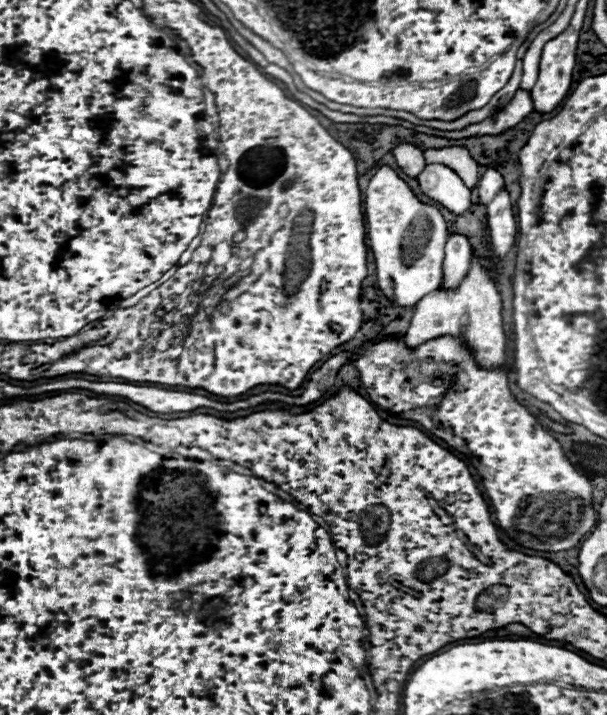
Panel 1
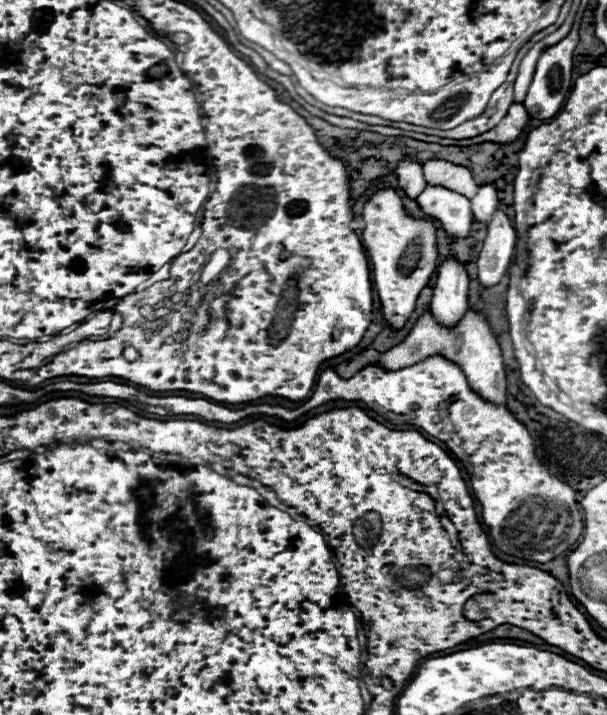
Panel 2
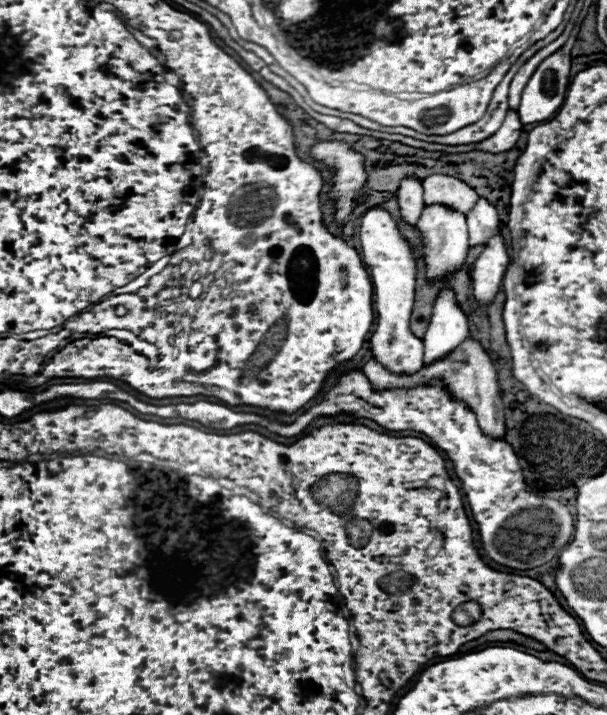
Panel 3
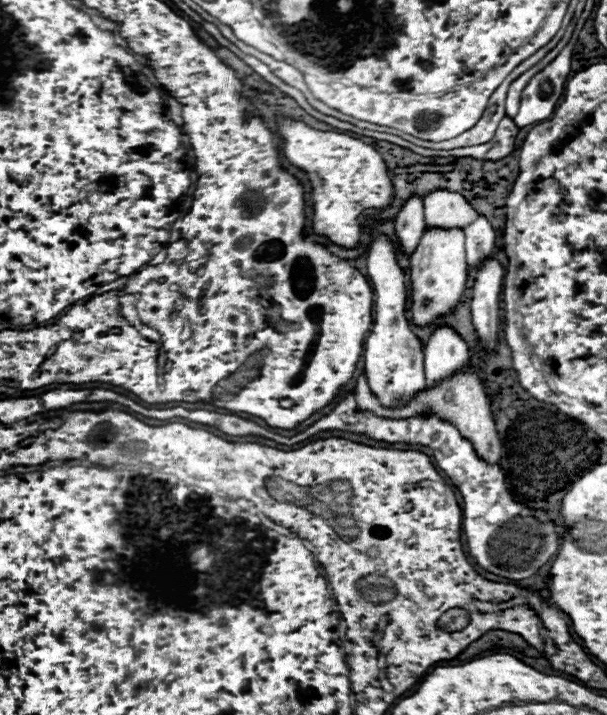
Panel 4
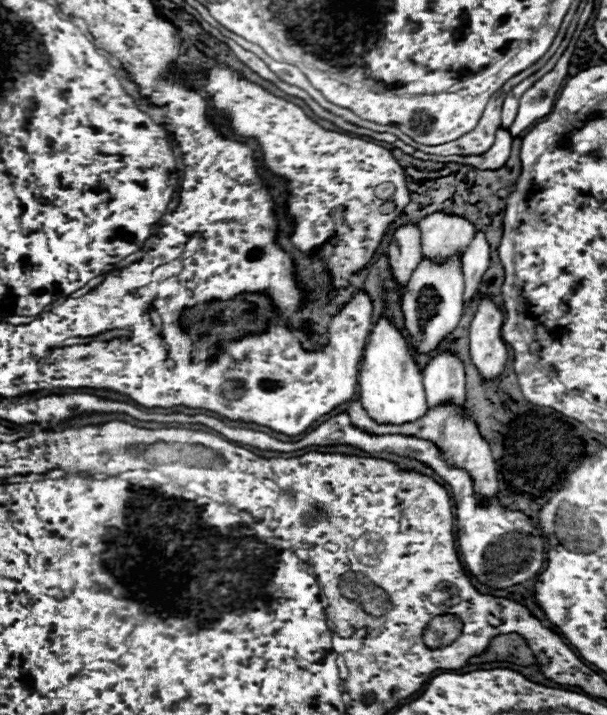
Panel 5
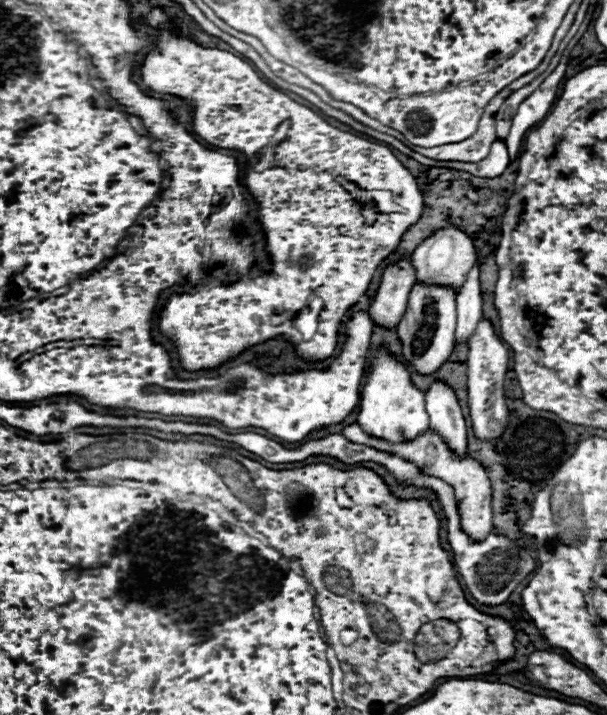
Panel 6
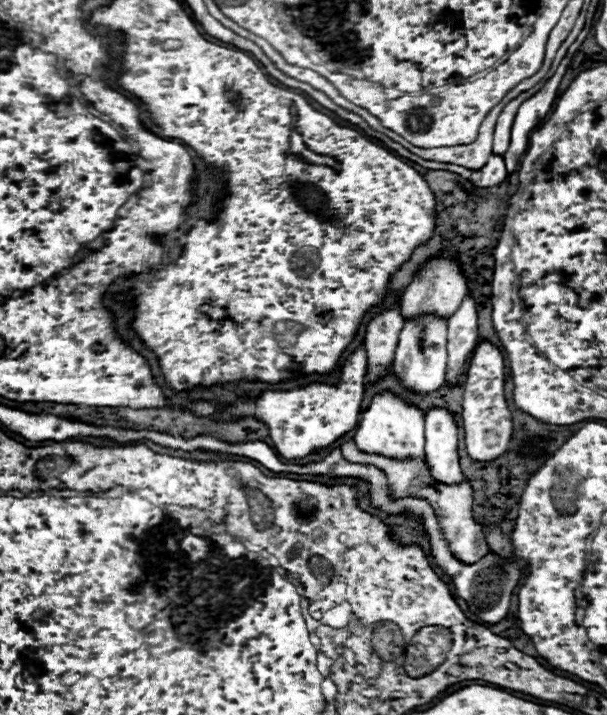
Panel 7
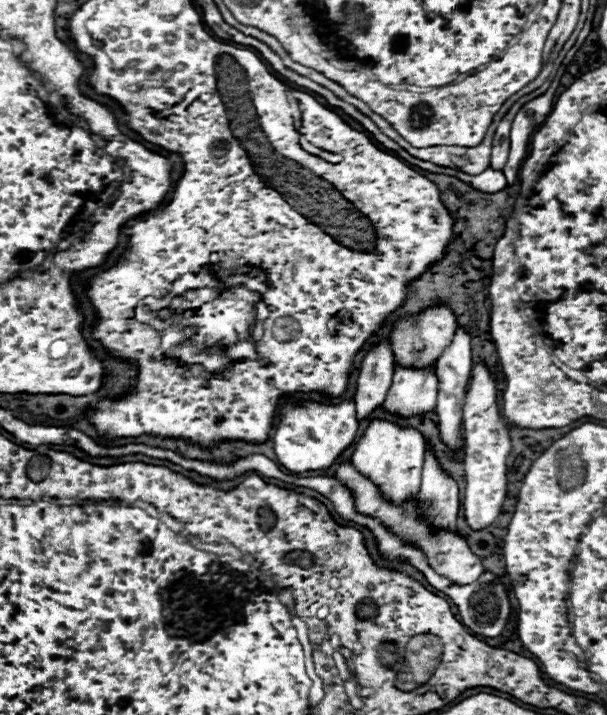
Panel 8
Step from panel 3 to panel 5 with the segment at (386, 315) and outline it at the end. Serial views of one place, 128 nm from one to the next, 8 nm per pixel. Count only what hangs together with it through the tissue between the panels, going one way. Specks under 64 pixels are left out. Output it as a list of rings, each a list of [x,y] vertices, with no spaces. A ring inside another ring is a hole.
[[[380,318],[374,326],[360,366],[358,396],[362,408],[368,416],[372,416],[372,420],[376,420],[378,424],[406,424],[420,420],[428,412],[422,372],[418,370],[408,350],[406,338],[386,318]]]

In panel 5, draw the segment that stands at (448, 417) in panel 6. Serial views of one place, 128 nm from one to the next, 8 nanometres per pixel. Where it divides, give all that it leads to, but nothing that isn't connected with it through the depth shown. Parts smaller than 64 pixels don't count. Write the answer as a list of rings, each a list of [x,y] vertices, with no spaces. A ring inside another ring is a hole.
[[[440,352],[434,356],[424,368],[424,390],[428,408],[442,404],[464,404],[466,382],[462,362],[450,352]]]

